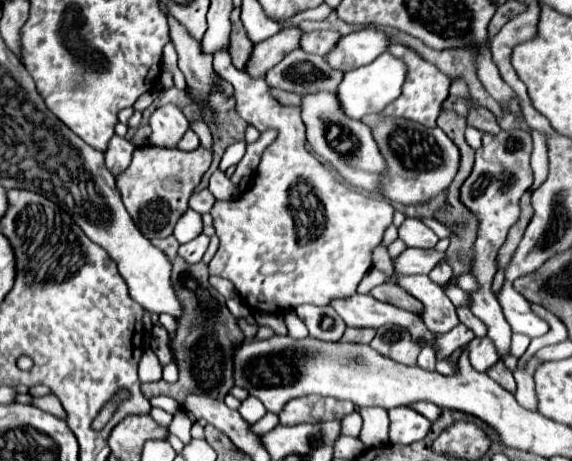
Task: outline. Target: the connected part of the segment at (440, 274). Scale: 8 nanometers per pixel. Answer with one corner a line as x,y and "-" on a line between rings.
441,263
441,265
437,265
437,267
429,273
429,279
431,279
433,283
437,283
437,285
445,285
445,283
451,279
451,275
453,275
451,267
445,265
445,263

